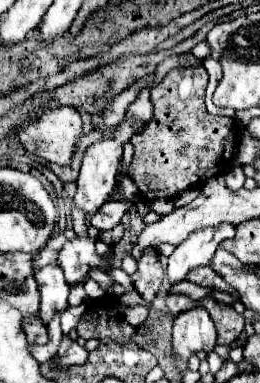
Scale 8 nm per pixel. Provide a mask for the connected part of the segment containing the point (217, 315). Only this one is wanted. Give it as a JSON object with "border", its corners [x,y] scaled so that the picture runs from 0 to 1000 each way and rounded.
{"border":[[[785,778],[777,794],[831,846],[831,867],[838,867],[831,898],[885,903],[923,877],[923,867],[938,862],[938,830],[892,799],[846,794],[815,778]]]}

